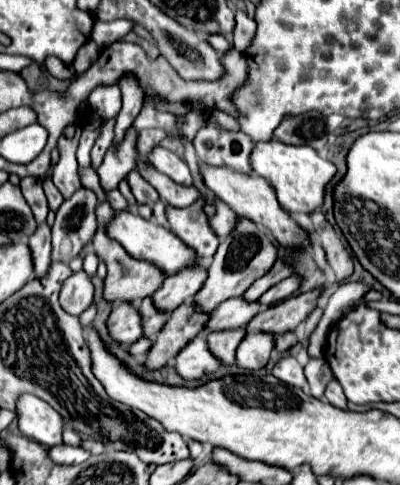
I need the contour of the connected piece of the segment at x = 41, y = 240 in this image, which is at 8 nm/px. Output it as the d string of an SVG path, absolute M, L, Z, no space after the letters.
M40 223L34 235L30 237L30 249L32 249L32 259L34 259L34 273L44 275L50 267L50 225Z

